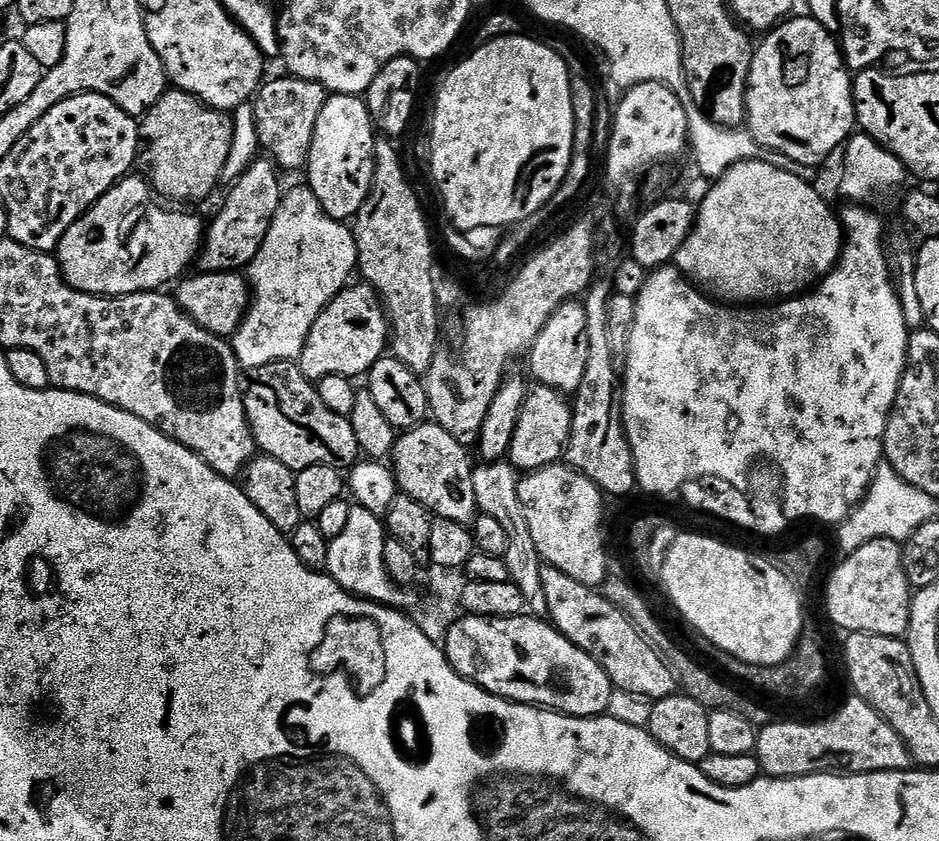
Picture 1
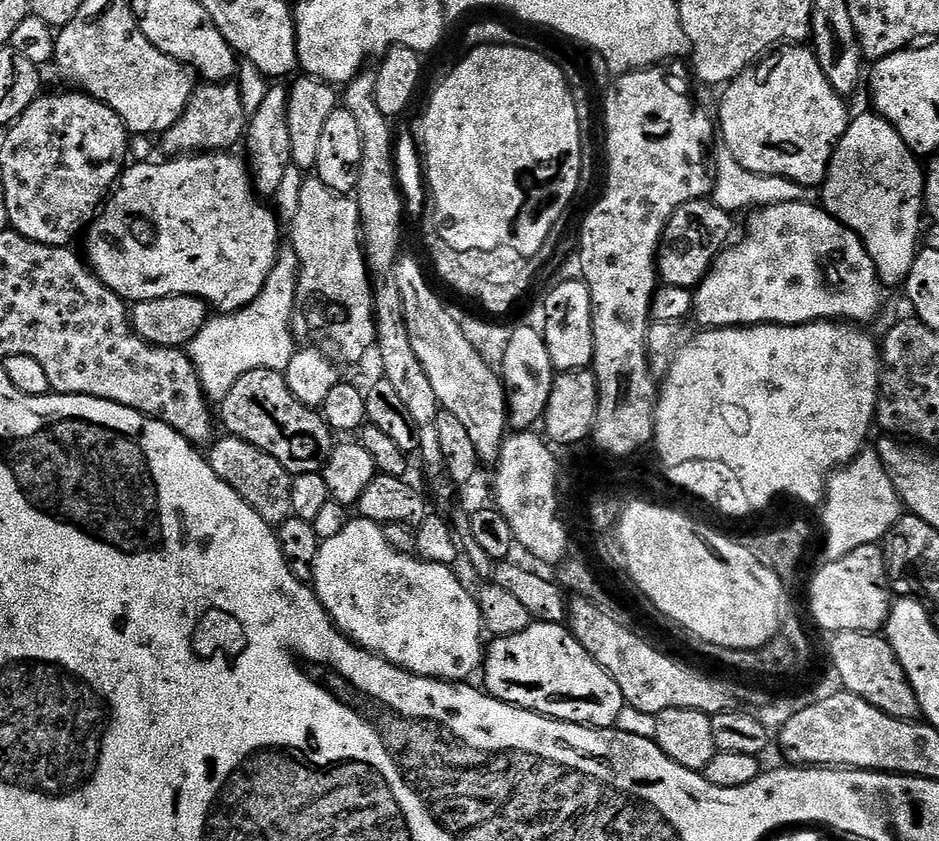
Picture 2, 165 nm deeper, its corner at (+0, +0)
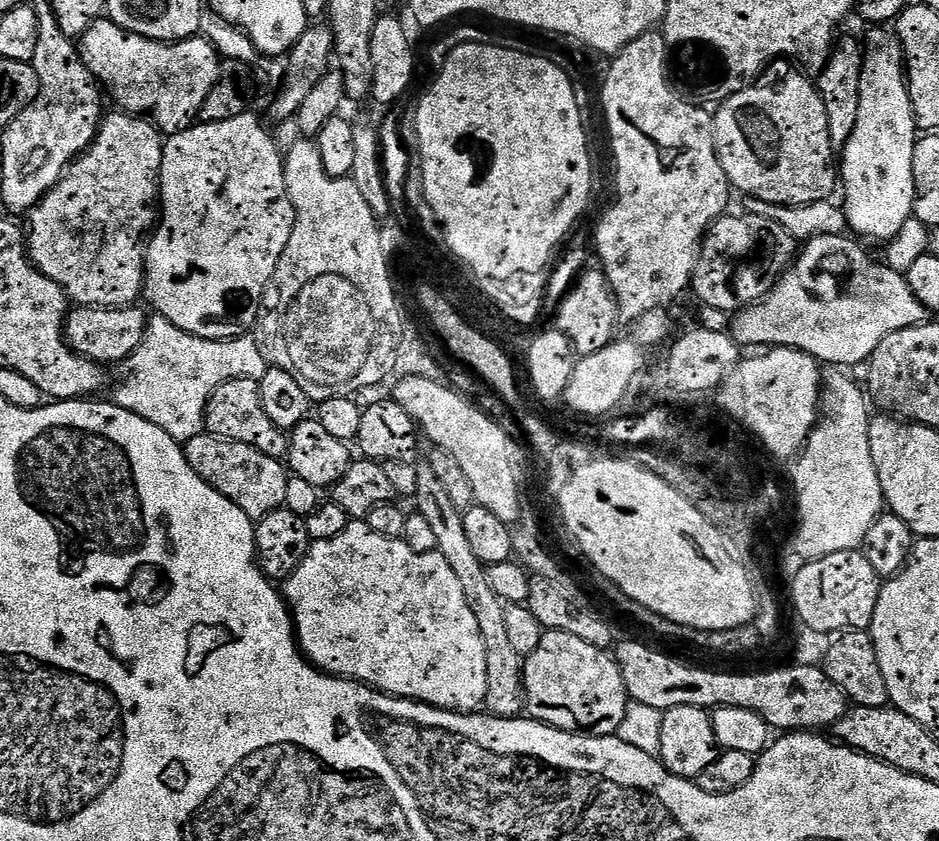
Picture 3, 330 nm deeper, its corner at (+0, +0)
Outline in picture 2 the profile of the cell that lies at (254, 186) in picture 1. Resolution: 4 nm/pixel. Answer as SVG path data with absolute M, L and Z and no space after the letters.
M276 82L271 85L258 110L250 113L248 127L244 133L242 148L248 151L246 155L246 167L250 173L253 189L260 198L272 196L284 184L288 176L288 168L293 167L290 154L290 122L288 121L288 93L283 83Z

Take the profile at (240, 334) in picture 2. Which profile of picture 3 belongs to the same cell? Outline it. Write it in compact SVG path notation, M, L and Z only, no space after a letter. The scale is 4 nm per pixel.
M159 314L153 315L146 326L144 338L138 350L123 361L124 377L116 388L114 403L146 418L146 422L154 422L170 438L187 442L190 438L205 435L204 411L218 386L231 380L254 380L259 382L270 367L270 361L264 357L262 349L256 345L255 335L245 334L235 340L207 340L194 334L186 334L186 330L178 330L170 321Z

